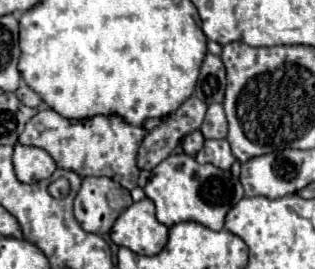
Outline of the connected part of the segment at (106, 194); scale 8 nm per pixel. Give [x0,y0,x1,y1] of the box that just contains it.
[74,176,132,234]

